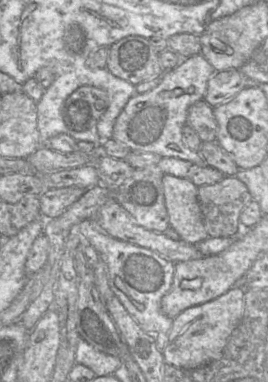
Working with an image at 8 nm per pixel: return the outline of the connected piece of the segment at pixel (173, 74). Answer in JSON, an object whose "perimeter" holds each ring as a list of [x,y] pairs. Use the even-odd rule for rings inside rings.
{"perimeter":[[[201,54],[184,59],[174,69],[165,71],[154,89],[130,98],[115,121],[112,138],[131,150],[179,158],[192,164],[206,164],[198,151],[184,144],[182,129],[186,125],[189,107],[203,100],[208,81],[215,72],[213,66]]]}

